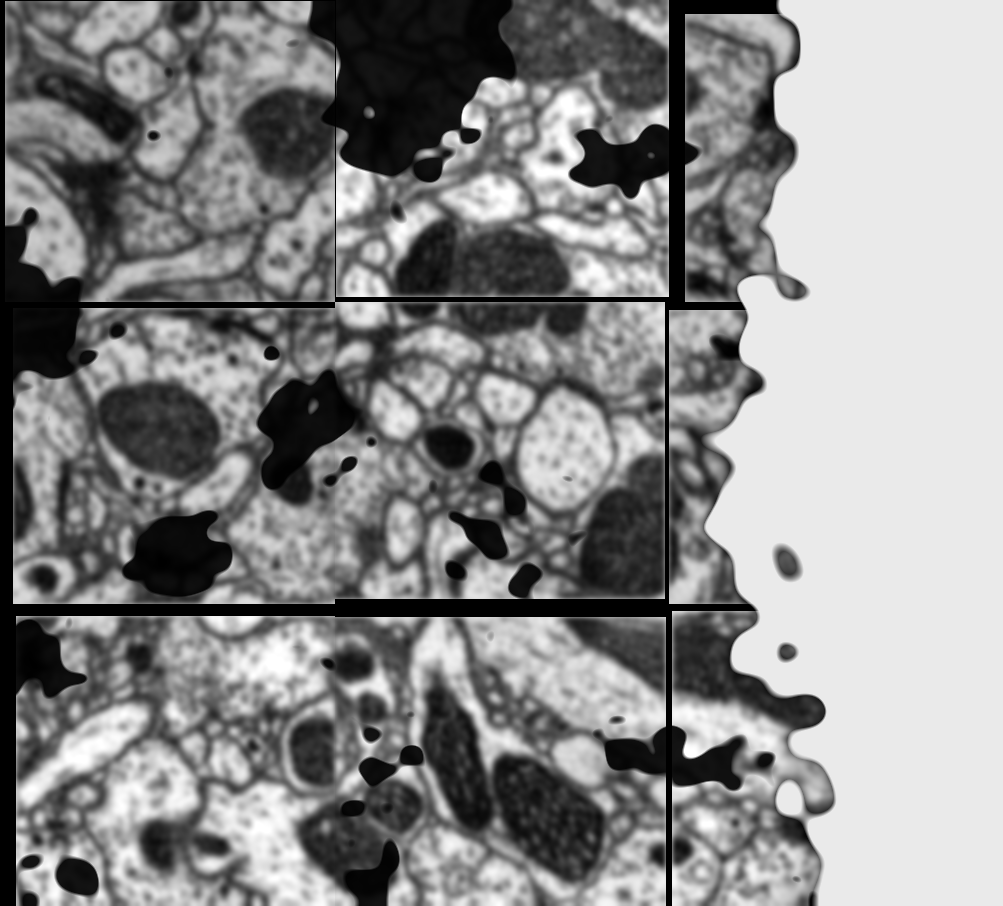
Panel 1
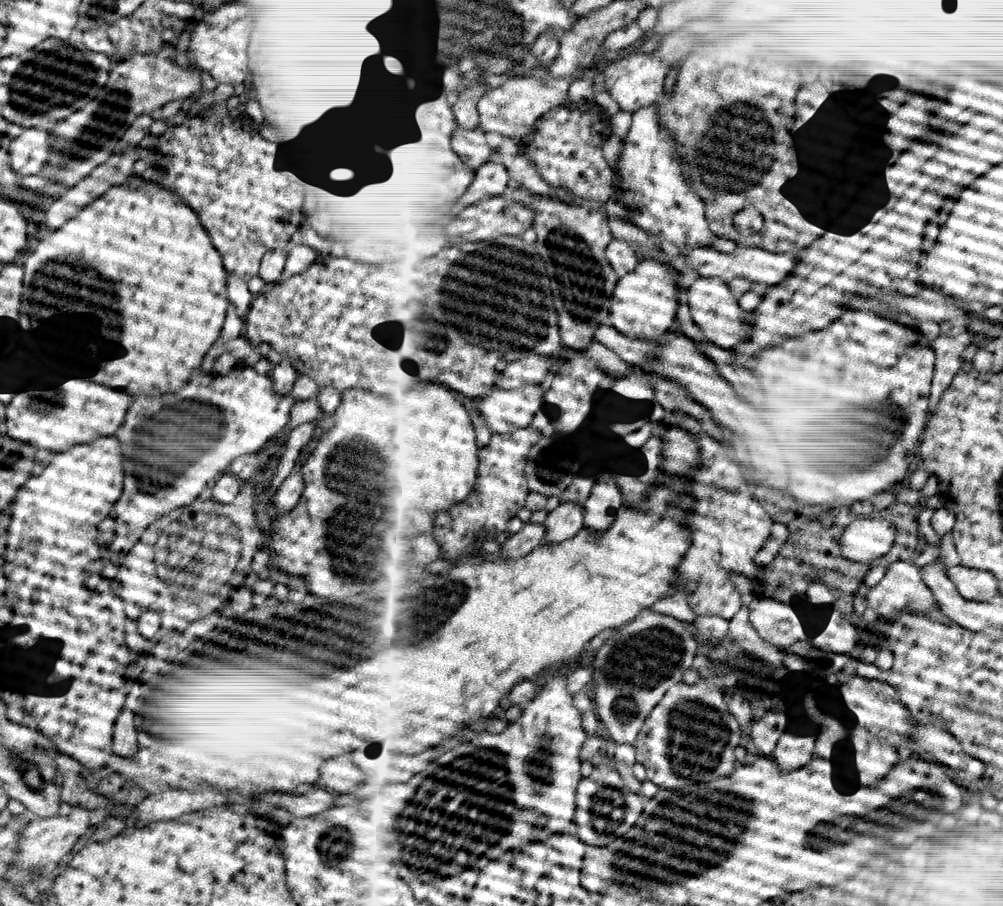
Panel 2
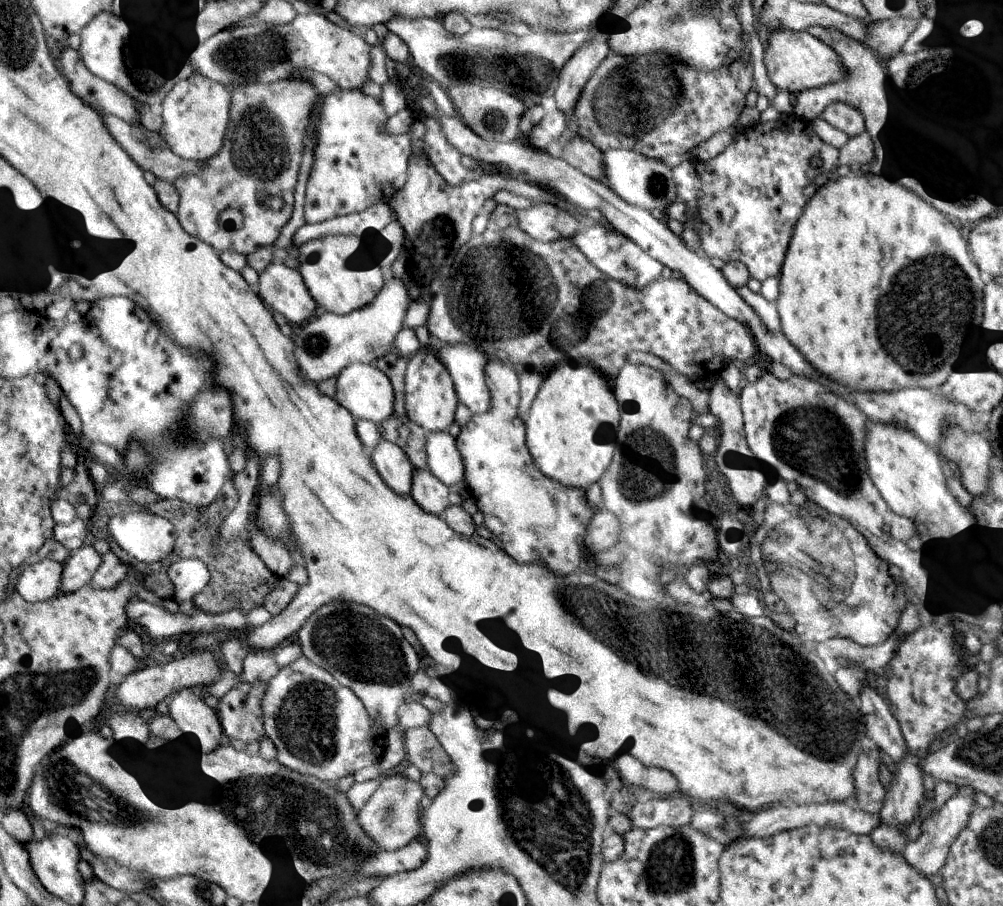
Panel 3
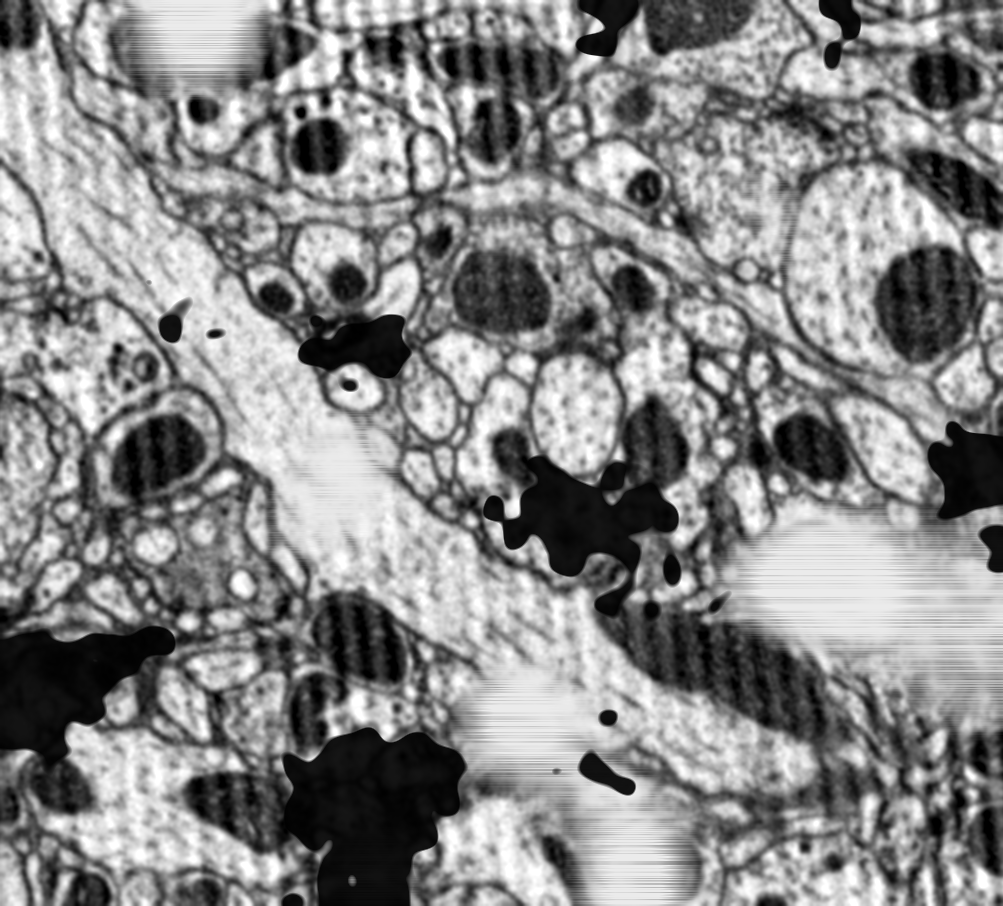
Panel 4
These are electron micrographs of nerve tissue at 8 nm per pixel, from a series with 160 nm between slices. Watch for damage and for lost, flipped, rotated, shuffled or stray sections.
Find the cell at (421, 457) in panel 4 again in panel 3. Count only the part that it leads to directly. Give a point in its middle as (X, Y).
(432, 494)

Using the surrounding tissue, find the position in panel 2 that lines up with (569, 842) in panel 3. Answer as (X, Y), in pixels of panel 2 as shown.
(432, 851)

